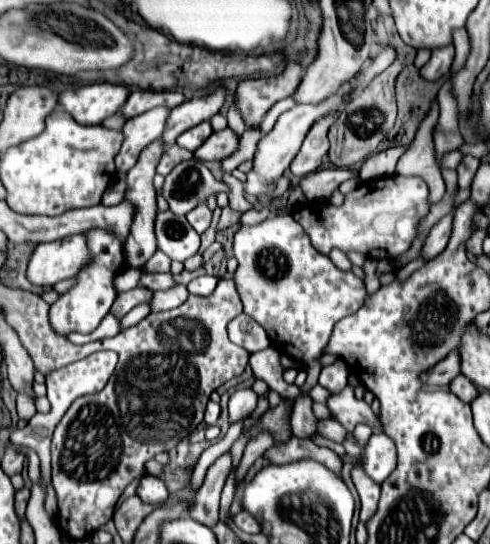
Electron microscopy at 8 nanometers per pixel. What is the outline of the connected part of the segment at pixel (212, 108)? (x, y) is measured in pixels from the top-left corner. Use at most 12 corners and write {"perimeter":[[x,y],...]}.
{"perimeter":[[226,88],[186,100],[170,112],[162,140],[176,144],[178,134],[218,114]]}

